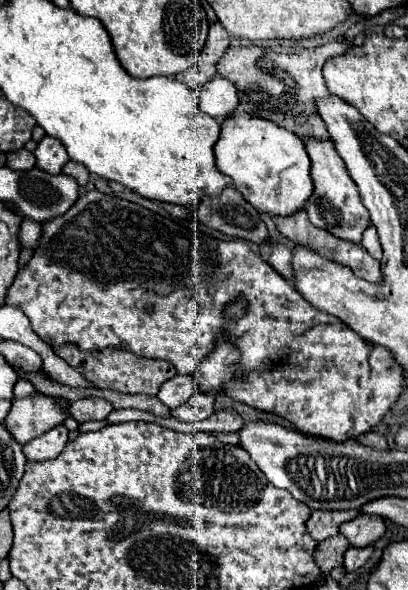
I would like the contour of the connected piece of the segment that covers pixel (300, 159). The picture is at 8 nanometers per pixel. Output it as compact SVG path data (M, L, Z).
M234 114L224 120L220 140L214 146L214 156L220 172L232 178L234 188L260 214L292 216L304 210L308 196L312 196L312 164L304 142L270 120L248 114Z

